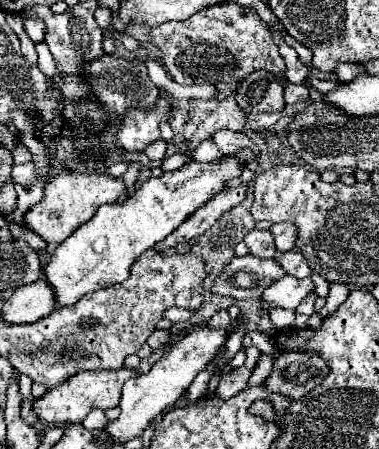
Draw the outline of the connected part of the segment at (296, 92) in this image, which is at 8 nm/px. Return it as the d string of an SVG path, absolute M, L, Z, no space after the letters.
M293 83L285 85L285 101L287 101L287 105L295 105L295 103L307 101L307 99L309 99L309 89L307 87L293 85Z

